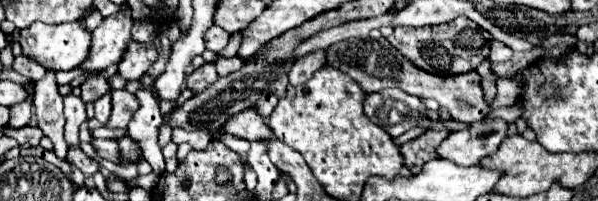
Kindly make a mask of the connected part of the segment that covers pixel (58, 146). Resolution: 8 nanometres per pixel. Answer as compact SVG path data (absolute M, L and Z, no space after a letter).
M49 71L41 81L35 83L33 107L35 107L39 129L53 141L55 153L61 159L65 159L65 153L67 153L69 147L67 147L67 143L63 139L63 125L65 125L63 99L61 99L61 95L57 91L53 71Z

